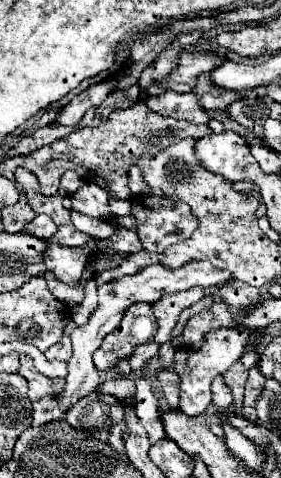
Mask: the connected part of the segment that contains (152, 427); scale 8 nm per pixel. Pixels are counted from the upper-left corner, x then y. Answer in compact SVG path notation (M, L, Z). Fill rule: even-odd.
M138 376L136 378L136 416L140 420L140 424L146 428L150 442L158 442L166 436L164 426L160 422L160 412L156 408L156 398L150 386L150 380L146 376Z

